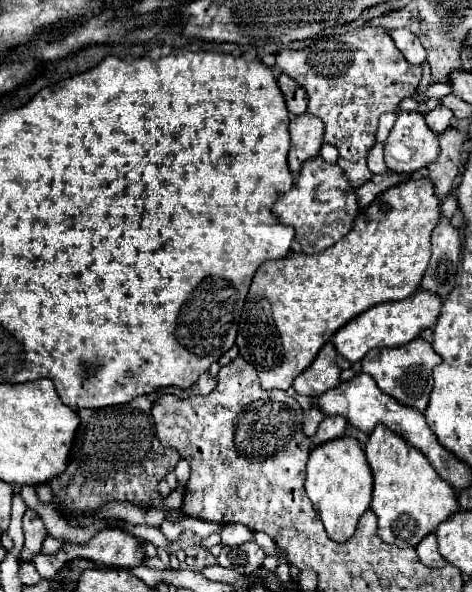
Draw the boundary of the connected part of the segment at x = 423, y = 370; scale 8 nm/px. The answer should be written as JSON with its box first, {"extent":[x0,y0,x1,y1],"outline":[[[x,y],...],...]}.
{"extent":[362,338,442,412],"outline":[[[416,338],[404,346],[370,350],[362,358],[362,372],[370,374],[376,380],[376,384],[380,386],[380,390],[394,396],[400,404],[412,406],[412,408],[424,412],[428,406],[428,396],[432,392],[432,384],[434,384],[432,382],[432,368],[438,366],[440,362],[442,362],[442,358],[434,352],[432,344],[422,338]]]}

